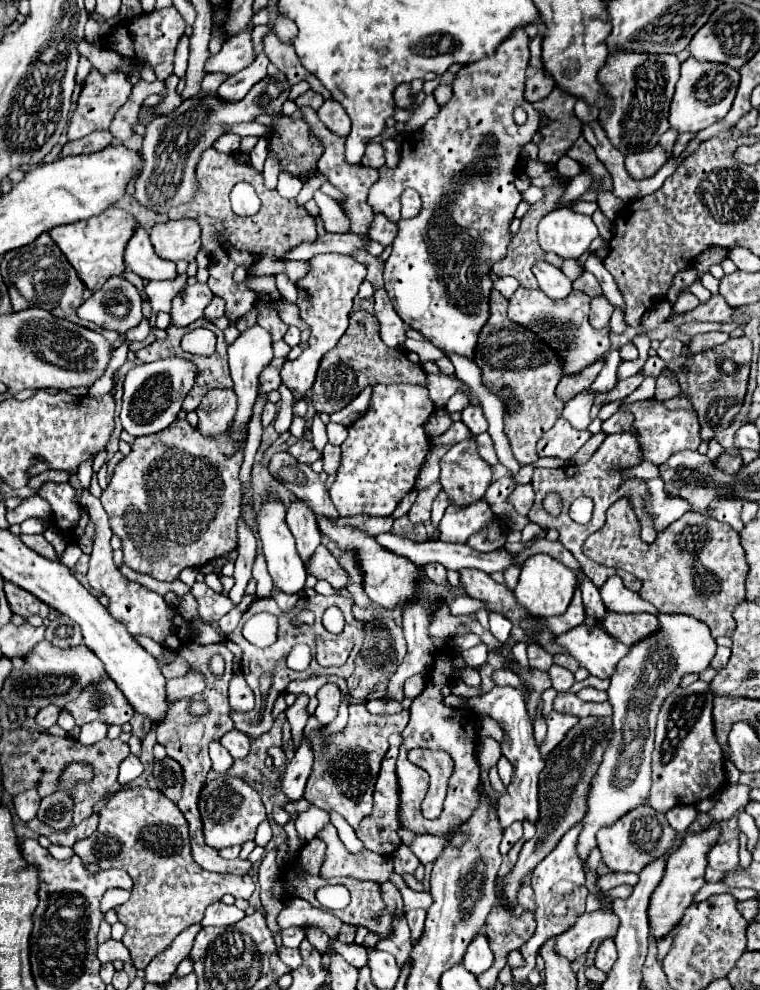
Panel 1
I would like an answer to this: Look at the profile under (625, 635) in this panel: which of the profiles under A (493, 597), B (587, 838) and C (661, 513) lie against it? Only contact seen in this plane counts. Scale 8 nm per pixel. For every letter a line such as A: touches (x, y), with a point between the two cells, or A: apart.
A: apart
B: touches (649, 633)
C: apart

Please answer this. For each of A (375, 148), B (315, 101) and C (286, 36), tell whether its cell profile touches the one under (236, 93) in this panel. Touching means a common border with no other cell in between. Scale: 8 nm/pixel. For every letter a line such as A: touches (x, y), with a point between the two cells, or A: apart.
A: apart
B: apart
C: apart

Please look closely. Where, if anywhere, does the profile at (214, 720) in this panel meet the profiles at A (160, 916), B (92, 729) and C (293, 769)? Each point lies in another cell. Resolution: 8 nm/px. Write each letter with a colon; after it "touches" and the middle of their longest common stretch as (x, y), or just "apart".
A: touches (192, 852)
B: apart
C: apart

